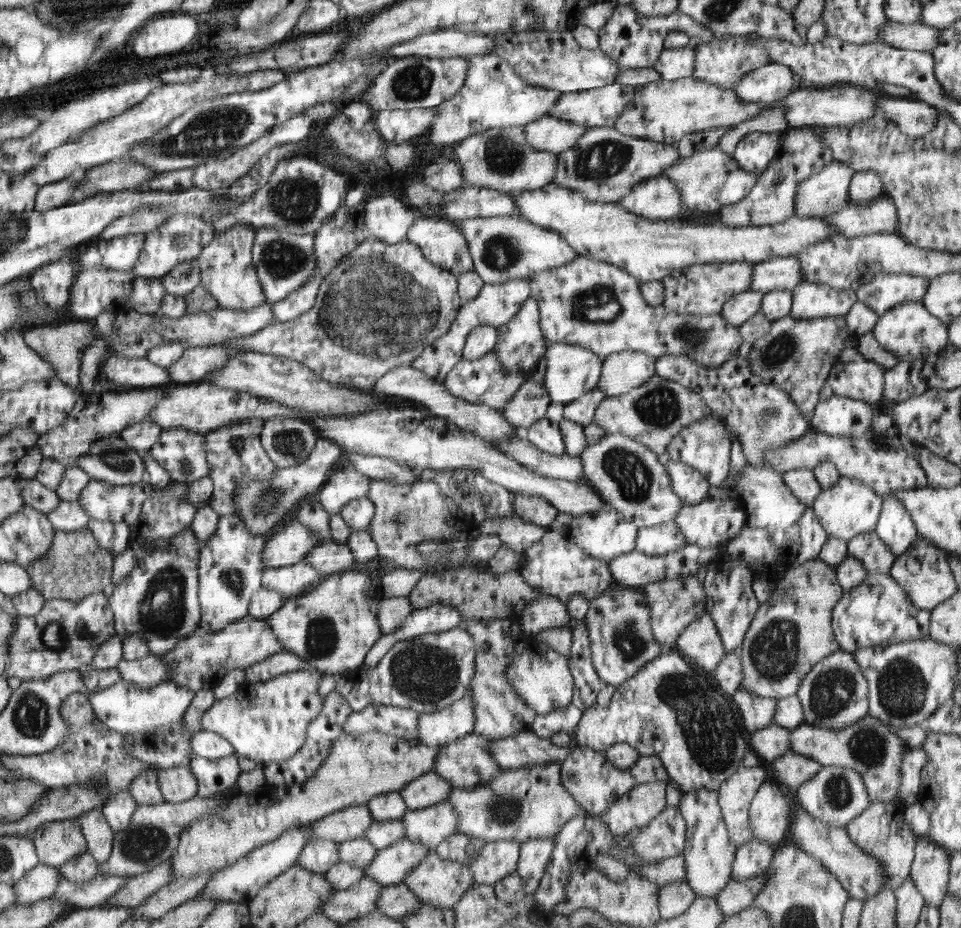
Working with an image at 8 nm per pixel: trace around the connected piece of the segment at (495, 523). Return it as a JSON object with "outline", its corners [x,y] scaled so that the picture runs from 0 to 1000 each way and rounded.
{"outline":[[[525,557],[522,559],[509,559],[497,565],[497,575],[516,577],[521,585],[537,594],[545,594],[558,586],[571,571],[567,567],[543,561],[540,557]]]}

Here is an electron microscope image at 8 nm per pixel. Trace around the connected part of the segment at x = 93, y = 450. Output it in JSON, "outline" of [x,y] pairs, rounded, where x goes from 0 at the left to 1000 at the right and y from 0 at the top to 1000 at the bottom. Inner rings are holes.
{"outline":[[[125,467],[102,471],[78,500],[96,516],[120,523],[150,518],[150,500],[142,485],[131,478]]]}

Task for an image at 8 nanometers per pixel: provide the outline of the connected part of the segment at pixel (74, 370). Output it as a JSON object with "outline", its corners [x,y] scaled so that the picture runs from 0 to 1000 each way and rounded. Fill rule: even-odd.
{"outline":[[[75,345],[57,352],[21,353],[21,359],[23,359],[25,369],[59,400],[63,412],[81,422],[81,416],[84,416],[82,407],[84,381],[86,376],[92,374],[92,371],[97,371],[98,366],[103,363],[98,346]]]}

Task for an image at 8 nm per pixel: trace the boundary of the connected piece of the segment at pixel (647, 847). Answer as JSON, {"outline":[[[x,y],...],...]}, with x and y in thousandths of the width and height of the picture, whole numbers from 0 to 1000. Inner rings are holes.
{"outline":[[[693,869],[674,890],[658,897],[655,903],[671,929],[706,923],[715,911],[715,884],[703,869]]]}

